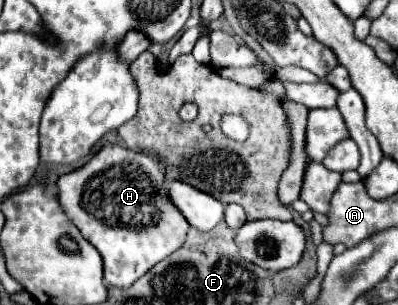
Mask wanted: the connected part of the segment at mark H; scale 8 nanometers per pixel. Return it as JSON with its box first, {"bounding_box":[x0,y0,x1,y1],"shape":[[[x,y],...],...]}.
{"bounding_box":[57,145,189,289],"shape":[[[105,145],[85,167],[59,177],[57,199],[67,217],[81,231],[81,235],[85,235],[85,239],[91,241],[93,247],[101,253],[105,283],[127,289],[139,277],[143,277],[155,263],[163,261],[183,245],[189,223],[179,211],[175,211],[173,203],[167,197],[167,191],[163,189],[163,183],[163,169],[153,157],[123,149],[119,145]]]}

